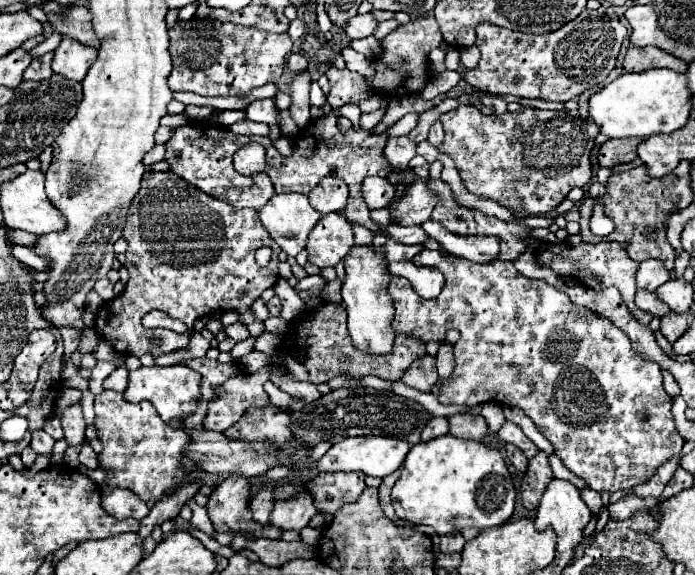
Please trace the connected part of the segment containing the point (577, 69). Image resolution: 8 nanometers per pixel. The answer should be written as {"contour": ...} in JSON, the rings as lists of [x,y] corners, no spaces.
{"contour":[[[584,10],[576,20],[548,36],[512,32],[496,24],[480,24],[476,26],[476,46],[482,58],[476,68],[464,70],[462,78],[470,86],[490,94],[568,102],[608,78],[616,66],[626,34],[624,24],[600,14],[600,10]]]}

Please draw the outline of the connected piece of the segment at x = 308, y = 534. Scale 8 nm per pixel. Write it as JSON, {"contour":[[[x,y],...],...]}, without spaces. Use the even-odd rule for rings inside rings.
{"contour":[[[307,526],[300,531],[300,537],[305,544],[315,546],[318,544],[321,534],[316,529]]]}

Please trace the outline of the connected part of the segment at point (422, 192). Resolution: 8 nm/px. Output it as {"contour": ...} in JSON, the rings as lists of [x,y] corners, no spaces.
{"contour":[[[418,178],[408,188],[408,192],[396,202],[396,206],[390,206],[390,218],[394,222],[398,222],[400,226],[416,226],[416,224],[422,224],[422,222],[430,220],[430,214],[432,214],[432,210],[436,206],[436,200],[438,200],[436,192],[428,188],[428,178]]]}

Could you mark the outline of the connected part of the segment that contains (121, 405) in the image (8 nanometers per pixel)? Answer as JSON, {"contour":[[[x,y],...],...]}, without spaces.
{"contour":[[[102,392],[96,396],[96,428],[104,446],[100,466],[108,470],[108,484],[132,490],[141,500],[158,500],[168,488],[186,480],[182,470],[182,450],[190,442],[184,430],[174,430],[152,408],[152,404],[130,404],[120,392]]]}

